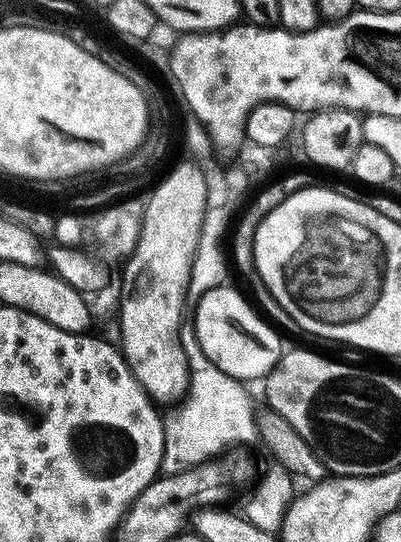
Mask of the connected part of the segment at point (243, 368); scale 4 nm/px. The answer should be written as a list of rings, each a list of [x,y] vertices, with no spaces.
[[[222,286],[209,289],[196,301],[197,309],[193,312],[193,322],[191,328],[197,335],[199,346],[202,353],[206,355],[215,367],[226,372],[229,376],[240,382],[250,382],[249,380],[260,381],[268,376],[269,371],[277,365],[278,360],[283,355],[281,340],[277,337],[277,332],[245,301],[245,296],[241,292],[236,292],[230,286]]]

